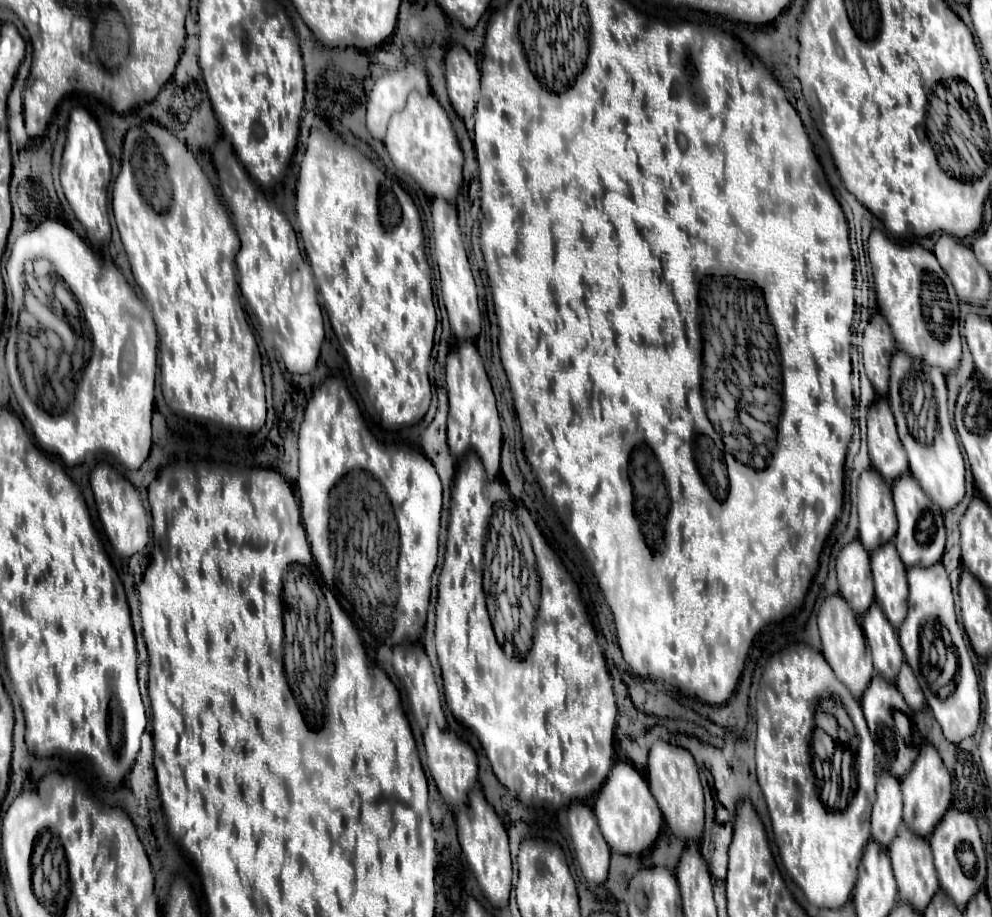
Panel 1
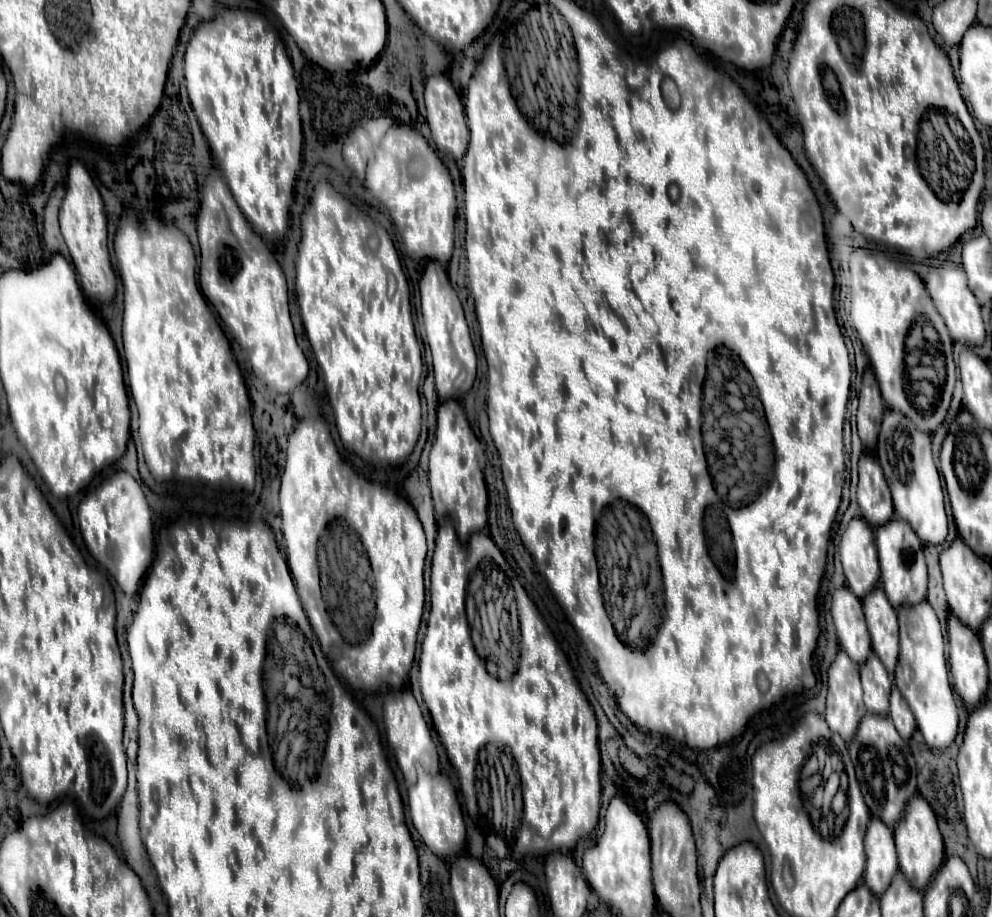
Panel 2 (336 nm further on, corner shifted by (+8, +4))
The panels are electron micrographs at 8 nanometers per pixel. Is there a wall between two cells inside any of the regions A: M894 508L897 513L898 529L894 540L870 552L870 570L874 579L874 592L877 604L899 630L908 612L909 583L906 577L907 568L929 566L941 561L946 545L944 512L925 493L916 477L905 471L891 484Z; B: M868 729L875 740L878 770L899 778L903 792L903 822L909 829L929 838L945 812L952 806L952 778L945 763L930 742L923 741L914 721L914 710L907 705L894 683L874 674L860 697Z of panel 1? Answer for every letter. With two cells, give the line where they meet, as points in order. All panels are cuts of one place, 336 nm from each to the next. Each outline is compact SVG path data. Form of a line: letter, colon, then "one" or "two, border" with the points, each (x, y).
A: two, border (894, 540), (896, 551), (907, 567)
B: two, border (923, 741), (910, 769), (899, 779)

